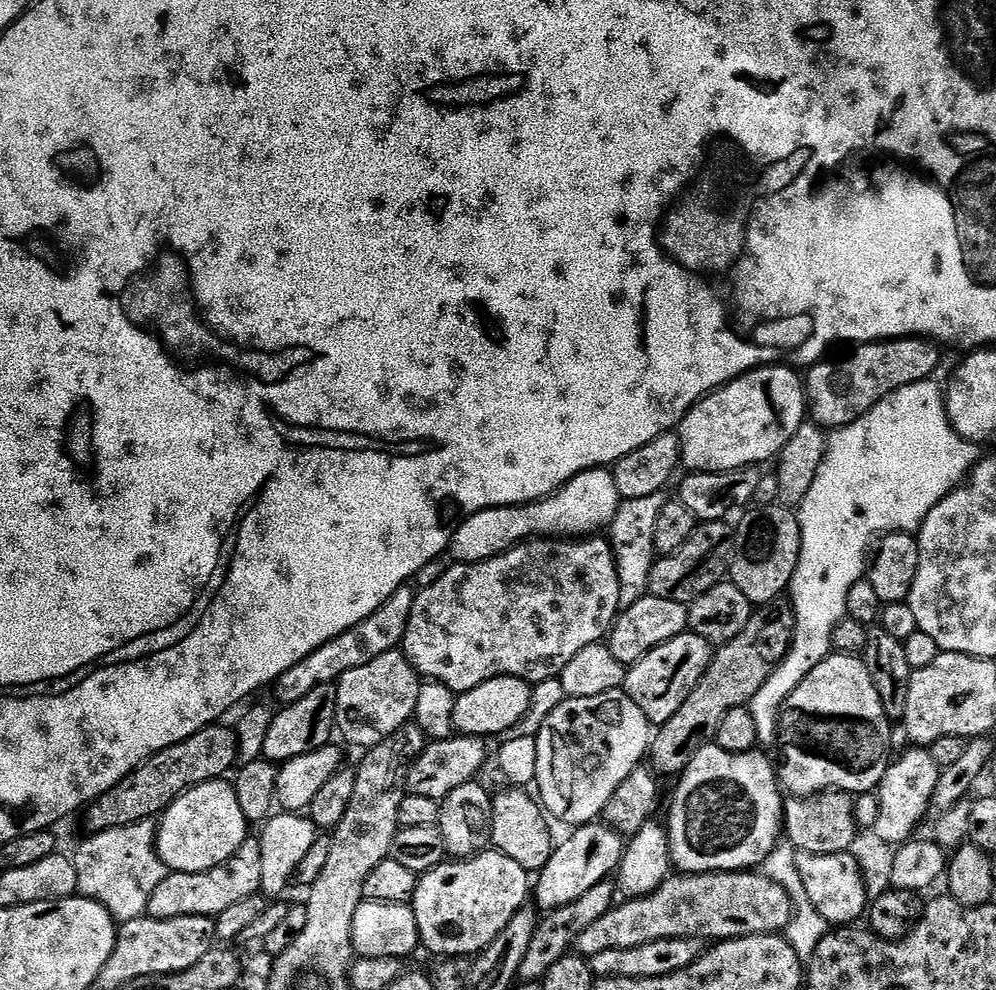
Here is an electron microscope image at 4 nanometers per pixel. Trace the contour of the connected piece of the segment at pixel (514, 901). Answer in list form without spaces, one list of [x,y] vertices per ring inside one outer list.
[[[495,850],[477,852],[474,856],[448,858],[423,873],[416,881],[416,889],[411,898],[414,918],[418,922],[421,945],[433,952],[433,957],[463,956],[472,958],[475,952],[487,949],[511,922],[516,911],[530,898],[530,873],[514,858]]]

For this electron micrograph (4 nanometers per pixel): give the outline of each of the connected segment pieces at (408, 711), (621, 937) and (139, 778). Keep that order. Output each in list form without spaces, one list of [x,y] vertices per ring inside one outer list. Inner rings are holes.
[[[400,650],[378,654],[378,658],[366,662],[366,666],[354,666],[354,670],[346,670],[334,684],[335,731],[339,735],[341,732],[345,742],[353,744],[359,750],[367,750],[380,744],[394,730],[415,717],[421,683],[416,669]]]
[[[745,870],[742,872],[686,872],[683,874],[669,875],[660,886],[650,894],[639,896],[633,900],[625,899],[624,904],[617,903],[606,914],[602,914],[602,918],[598,918],[598,922],[586,926],[586,930],[582,930],[576,936],[574,948],[579,955],[587,958],[594,954],[602,954],[605,950],[628,950],[630,946],[642,946],[646,942],[656,942],[658,938],[680,938],[686,936],[698,936],[708,942],[719,942],[722,940],[737,940],[739,936],[767,936],[769,934],[779,933],[785,929],[794,914],[793,897],[782,885],[774,882],[770,877],[761,874],[756,870]]]
[[[223,723],[209,724],[198,730],[180,744],[156,752],[149,760],[144,760],[129,776],[122,778],[106,794],[102,794],[87,805],[89,833],[135,824],[137,820],[156,818],[187,788],[205,784],[207,780],[227,777],[228,771],[235,769],[240,755],[240,740],[231,727],[223,728]]]

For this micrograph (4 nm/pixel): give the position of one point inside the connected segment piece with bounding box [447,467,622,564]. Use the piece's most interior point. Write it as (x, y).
(589, 501)

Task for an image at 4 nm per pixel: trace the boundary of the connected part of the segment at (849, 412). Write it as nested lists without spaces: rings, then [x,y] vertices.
[[[903,336],[897,340],[873,340],[871,344],[857,344],[844,360],[844,368],[836,364],[817,362],[806,372],[806,412],[811,423],[825,430],[845,428],[853,424],[862,414],[869,412],[877,402],[907,384],[933,379],[940,364],[941,349],[931,339],[919,336]]]

